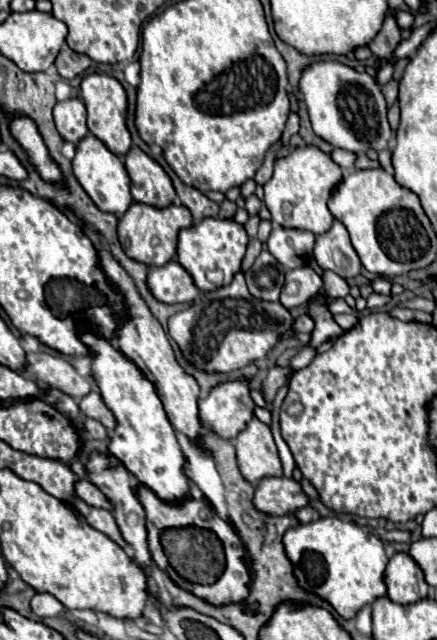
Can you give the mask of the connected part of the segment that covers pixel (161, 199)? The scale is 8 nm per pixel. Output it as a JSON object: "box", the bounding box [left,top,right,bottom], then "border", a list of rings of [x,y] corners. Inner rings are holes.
{"box":[124,147,176,207],"border":[[[132,147],[126,153],[124,165],[132,179],[134,201],[154,207],[166,207],[176,199],[176,191],[168,173],[162,169],[158,161],[148,157],[142,149]]]}

